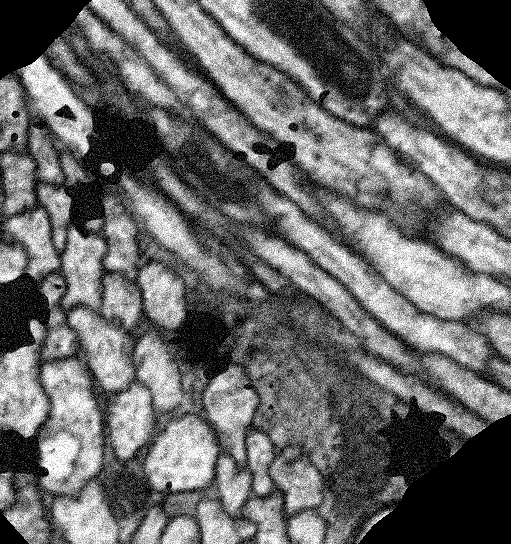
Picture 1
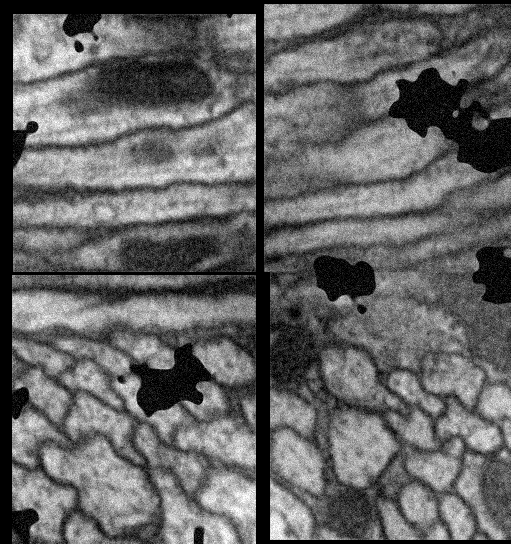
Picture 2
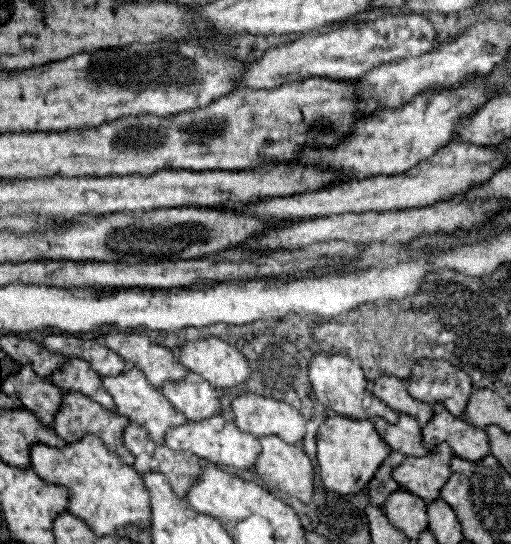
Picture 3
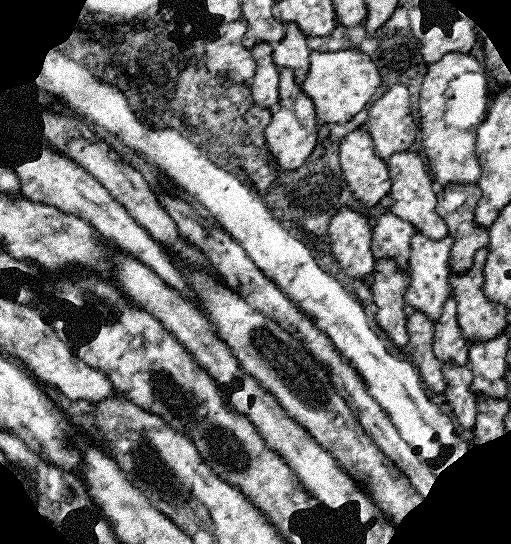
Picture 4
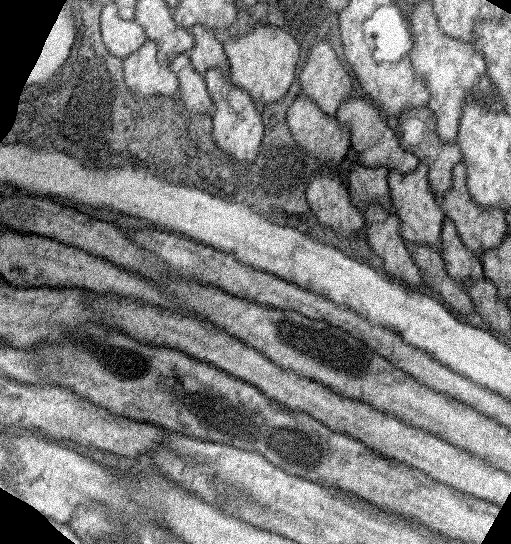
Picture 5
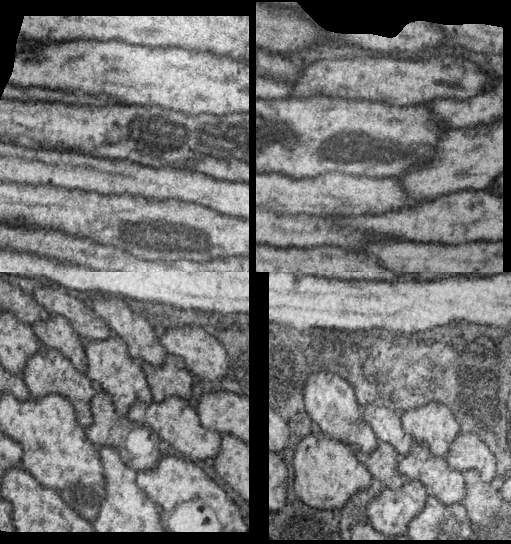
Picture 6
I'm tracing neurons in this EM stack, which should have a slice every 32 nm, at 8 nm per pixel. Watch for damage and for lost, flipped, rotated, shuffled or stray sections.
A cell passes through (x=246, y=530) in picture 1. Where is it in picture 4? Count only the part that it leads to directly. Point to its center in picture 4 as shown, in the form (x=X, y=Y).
(x=314, y=14)

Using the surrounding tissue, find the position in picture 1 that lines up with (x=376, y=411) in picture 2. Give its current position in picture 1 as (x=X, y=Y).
(x=220, y=447)

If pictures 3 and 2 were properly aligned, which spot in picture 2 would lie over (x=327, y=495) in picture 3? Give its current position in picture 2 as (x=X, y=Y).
(x=341, y=490)

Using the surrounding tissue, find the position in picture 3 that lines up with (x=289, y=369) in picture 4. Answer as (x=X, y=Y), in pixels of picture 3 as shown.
(x=159, y=238)

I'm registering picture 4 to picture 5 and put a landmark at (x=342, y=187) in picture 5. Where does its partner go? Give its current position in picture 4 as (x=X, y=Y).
(x=368, y=225)

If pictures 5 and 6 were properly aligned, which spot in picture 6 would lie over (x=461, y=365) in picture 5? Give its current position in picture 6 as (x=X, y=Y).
(x=25, y=261)

